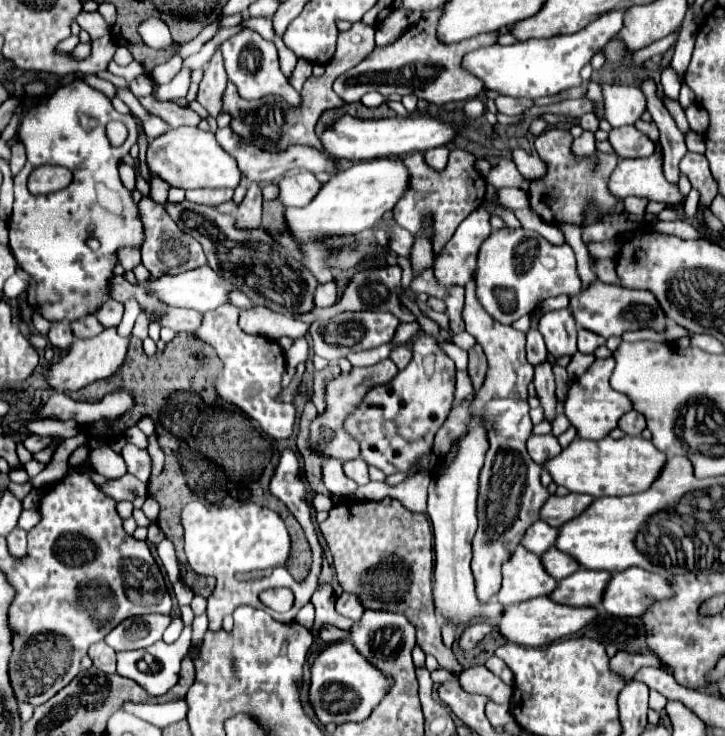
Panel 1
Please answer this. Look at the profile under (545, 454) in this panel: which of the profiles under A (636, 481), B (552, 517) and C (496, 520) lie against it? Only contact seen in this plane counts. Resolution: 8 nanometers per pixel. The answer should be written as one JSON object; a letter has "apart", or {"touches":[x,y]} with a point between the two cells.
{"A":{"touches":[553,457]},"B":"apart","C":{"touches":[529,453]}}

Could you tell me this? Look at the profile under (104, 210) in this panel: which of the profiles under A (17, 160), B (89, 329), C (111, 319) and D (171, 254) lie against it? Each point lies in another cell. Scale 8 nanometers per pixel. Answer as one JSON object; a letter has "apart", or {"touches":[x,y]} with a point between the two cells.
{"A":{"touches":[25,156]},"B":{"touches":[82,317]},"C":{"touches":[102,306]},"D":{"touches":[142,223]}}

